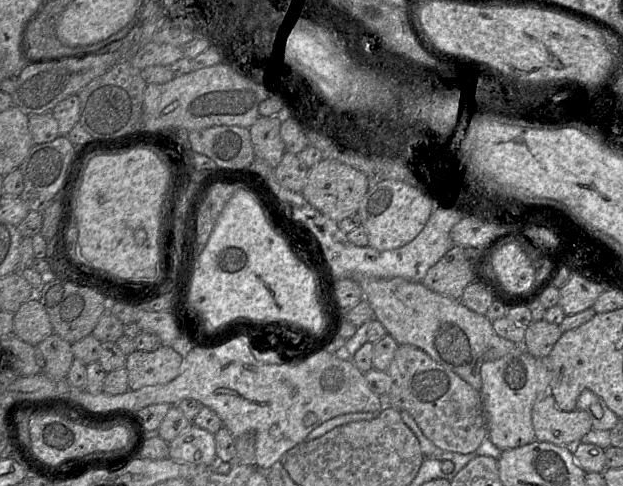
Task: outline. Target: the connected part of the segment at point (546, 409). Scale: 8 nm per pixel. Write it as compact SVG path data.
M550 383L548 394L537 400L531 412L532 425L535 439L540 442L548 442L558 446L573 447L579 443L581 438L592 430L590 415L582 410L561 411L550 394Z

